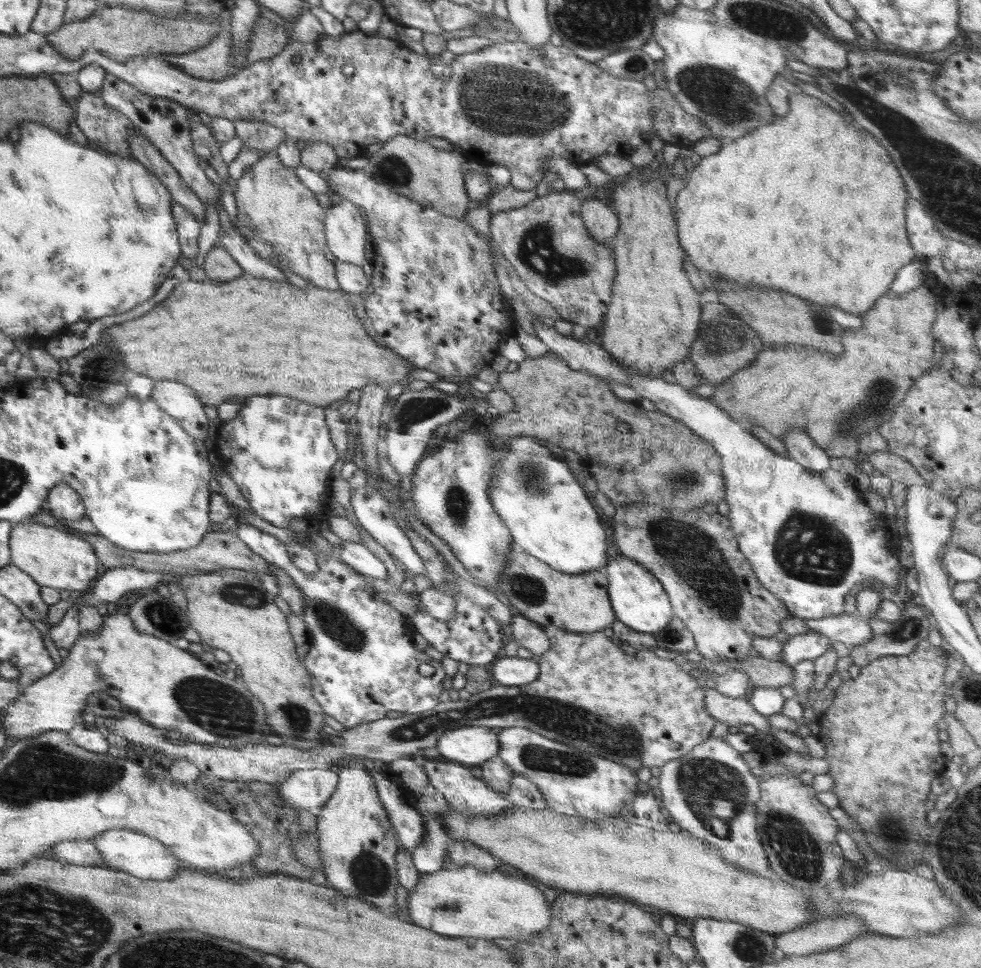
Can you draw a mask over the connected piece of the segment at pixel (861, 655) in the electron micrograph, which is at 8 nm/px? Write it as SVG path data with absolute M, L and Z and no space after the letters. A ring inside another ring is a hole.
M917 601L901 611L900 618L894 622L872 618L867 623L871 628L871 639L864 644L853 646L848 654L852 657L853 664L859 667L866 666L869 662L882 657L910 654L921 640L928 638L930 627L934 626L930 614Z

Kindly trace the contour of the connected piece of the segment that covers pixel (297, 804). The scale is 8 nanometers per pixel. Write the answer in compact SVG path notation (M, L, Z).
M298 769L285 781L276 784L277 796L289 808L302 808L317 814L336 790L339 776L330 769Z

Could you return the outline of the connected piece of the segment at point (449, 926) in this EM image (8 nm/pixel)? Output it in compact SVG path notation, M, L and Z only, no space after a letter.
M473 866L440 869L438 872L420 875L418 884L408 894L408 918L401 921L431 930L443 937L474 937L479 939L512 938L526 940L539 930L550 926L552 906L546 901L539 887L528 880L501 874L499 870L482 872Z

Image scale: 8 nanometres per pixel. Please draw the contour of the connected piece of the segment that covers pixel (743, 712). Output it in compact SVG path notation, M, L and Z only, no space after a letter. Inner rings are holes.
M709 687L705 690L705 709L718 722L729 726L738 726L744 730L760 731L772 734L769 717L756 712L748 697L727 697Z

